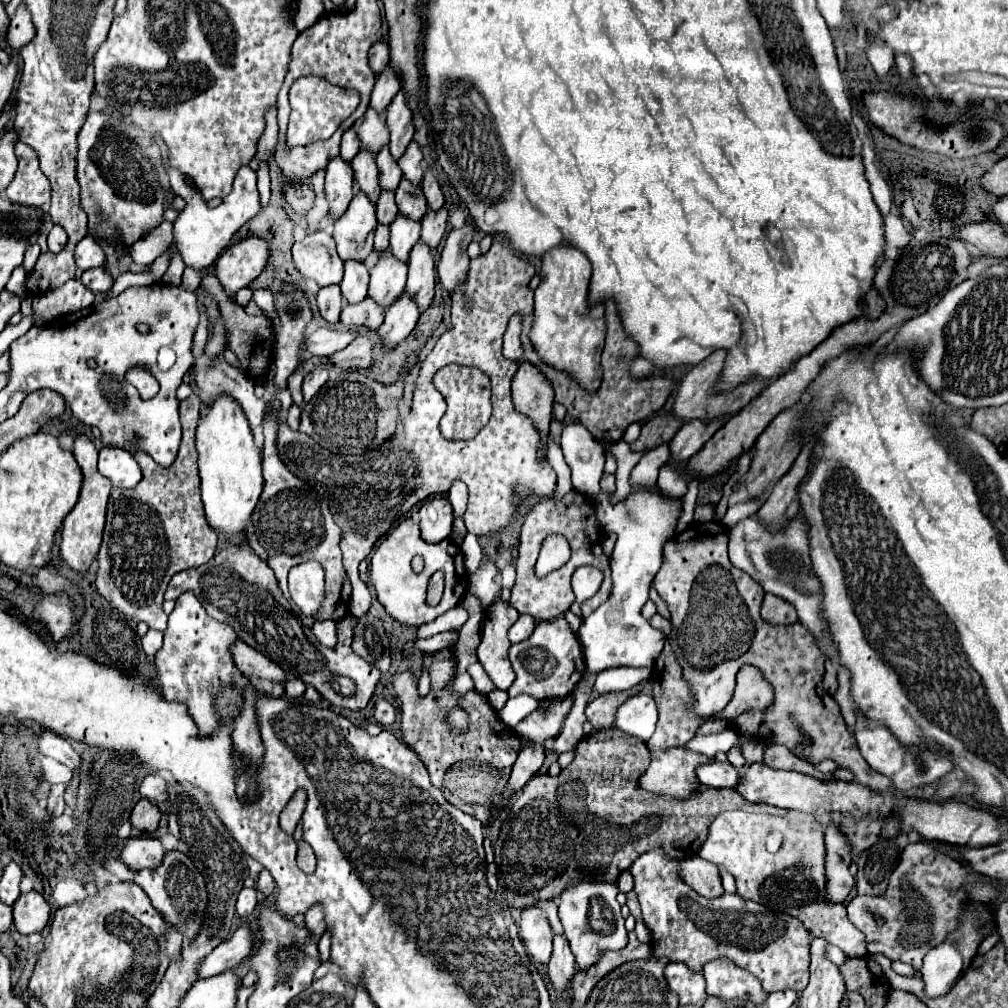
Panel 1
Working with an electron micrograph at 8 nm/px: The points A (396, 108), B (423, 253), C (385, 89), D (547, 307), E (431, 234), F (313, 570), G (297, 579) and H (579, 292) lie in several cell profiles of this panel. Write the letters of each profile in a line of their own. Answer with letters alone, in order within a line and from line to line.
A
B
C
D H
E
F G

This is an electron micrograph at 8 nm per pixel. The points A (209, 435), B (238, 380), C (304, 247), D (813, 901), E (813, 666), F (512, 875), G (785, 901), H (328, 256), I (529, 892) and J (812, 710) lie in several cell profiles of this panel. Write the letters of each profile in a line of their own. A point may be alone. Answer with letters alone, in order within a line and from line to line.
A
B
C H
D G
E J
F I

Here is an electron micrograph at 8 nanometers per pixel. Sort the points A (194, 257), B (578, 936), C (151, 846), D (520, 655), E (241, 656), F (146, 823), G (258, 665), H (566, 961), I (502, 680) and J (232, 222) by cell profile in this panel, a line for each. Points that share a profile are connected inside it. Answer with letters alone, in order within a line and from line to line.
A J
B
C
D
E G
F
H
I

